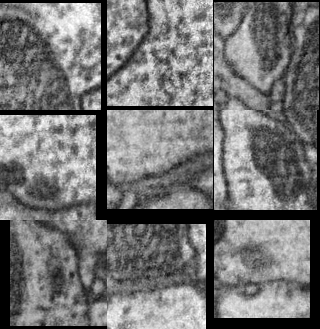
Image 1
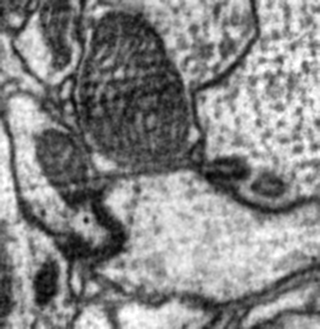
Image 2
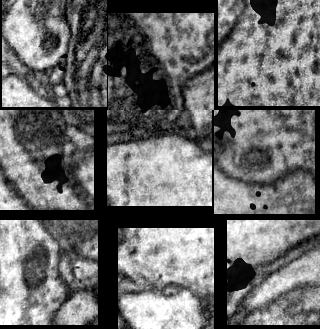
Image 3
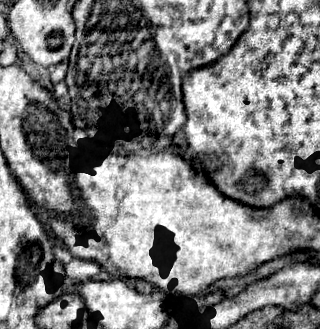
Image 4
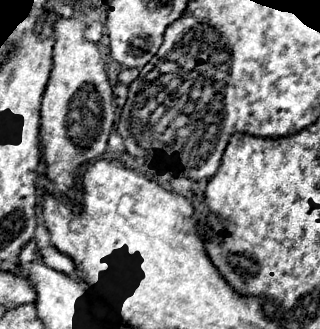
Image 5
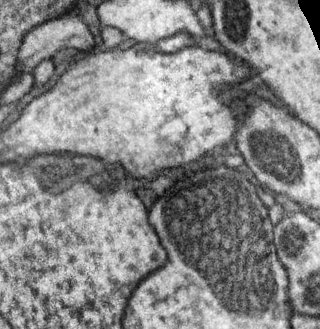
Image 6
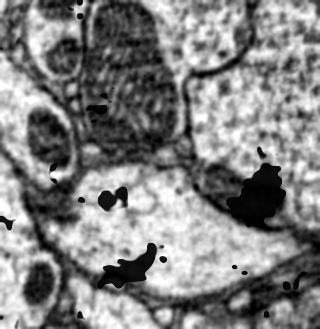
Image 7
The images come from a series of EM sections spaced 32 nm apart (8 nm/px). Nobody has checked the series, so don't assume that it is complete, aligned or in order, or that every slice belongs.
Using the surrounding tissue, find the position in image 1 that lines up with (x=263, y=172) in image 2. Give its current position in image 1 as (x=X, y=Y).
(x=38, y=177)

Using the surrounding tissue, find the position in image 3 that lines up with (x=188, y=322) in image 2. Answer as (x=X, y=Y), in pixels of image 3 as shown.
(x=201, y=311)

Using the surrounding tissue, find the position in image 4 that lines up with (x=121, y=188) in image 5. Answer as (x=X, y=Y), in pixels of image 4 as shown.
(x=107, y=174)

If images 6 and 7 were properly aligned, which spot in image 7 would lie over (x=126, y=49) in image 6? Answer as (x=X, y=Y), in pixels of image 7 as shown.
(x=154, y=294)

